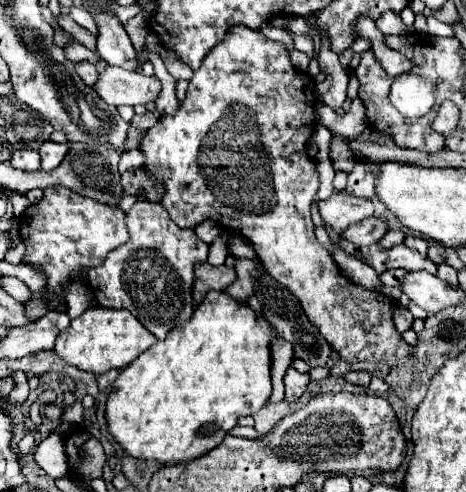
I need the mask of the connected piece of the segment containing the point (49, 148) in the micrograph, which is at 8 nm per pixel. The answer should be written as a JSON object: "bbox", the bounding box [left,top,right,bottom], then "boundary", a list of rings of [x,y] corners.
{"bbox":[38,142,68,170],"boundary":[[[44,142],[40,148],[38,148],[38,152],[40,152],[40,162],[42,162],[42,170],[54,170],[60,162],[62,162],[62,158],[64,158],[64,154],[68,152],[68,148],[64,146],[64,144],[54,144],[54,142]]]}

